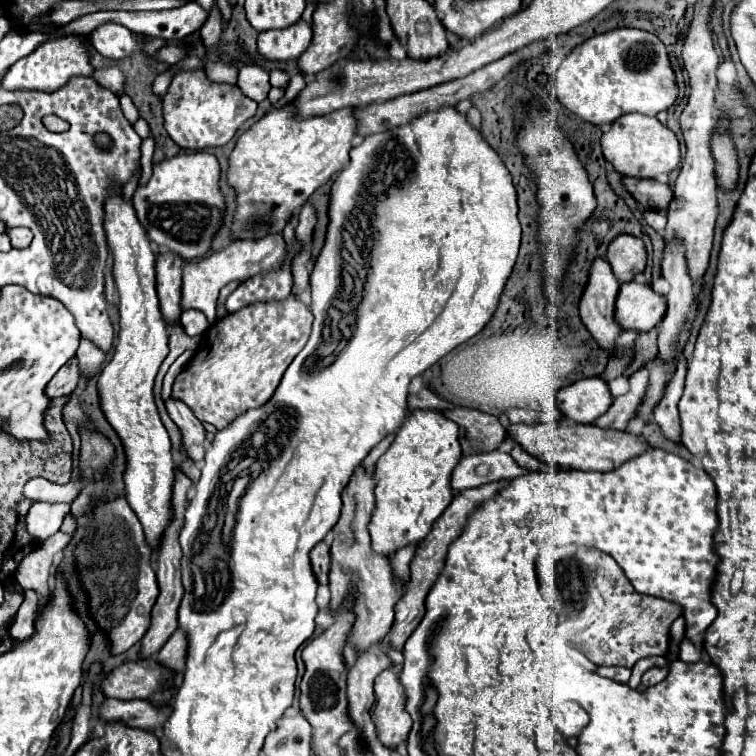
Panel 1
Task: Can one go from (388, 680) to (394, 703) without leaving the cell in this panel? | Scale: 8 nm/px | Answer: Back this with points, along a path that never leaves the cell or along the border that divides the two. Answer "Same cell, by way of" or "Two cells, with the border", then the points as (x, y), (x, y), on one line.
Same cell, by way of (396, 700)

